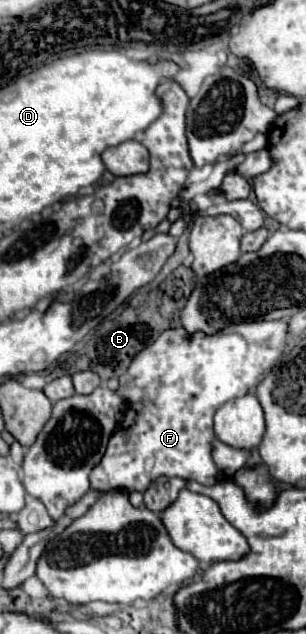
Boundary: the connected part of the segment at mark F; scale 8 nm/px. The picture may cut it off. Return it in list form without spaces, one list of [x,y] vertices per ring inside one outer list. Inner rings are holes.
[[[265,320],[265,322],[239,322],[239,324],[231,324],[231,326],[225,326],[223,330],[219,330],[219,334],[213,334],[213,336],[207,336],[207,334],[187,334],[187,330],[183,330],[181,326],[179,328],[169,328],[165,330],[151,346],[143,348],[133,360],[131,360],[131,366],[127,368],[125,374],[119,376],[119,388],[117,388],[117,394],[121,398],[125,398],[127,402],[127,408],[125,408],[125,414],[123,414],[123,420],[119,422],[117,430],[111,434],[109,438],[109,444],[107,444],[107,450],[103,454],[103,458],[93,466],[91,474],[89,474],[89,480],[91,480],[91,488],[99,490],[99,492],[107,492],[107,490],[127,490],[127,492],[133,492],[133,490],[139,490],[139,492],[145,492],[147,486],[151,486],[151,482],[159,476],[167,476],[167,478],[173,478],[173,476],[179,476],[183,480],[195,480],[199,484],[205,484],[205,486],[213,486],[219,482],[219,470],[213,462],[213,440],[215,440],[215,432],[213,432],[213,414],[229,400],[233,398],[239,398],[239,396],[245,396],[247,392],[251,392],[261,376],[271,370],[275,366],[275,362],[279,360],[283,348],[285,348],[285,338],[287,338],[287,320]]]

